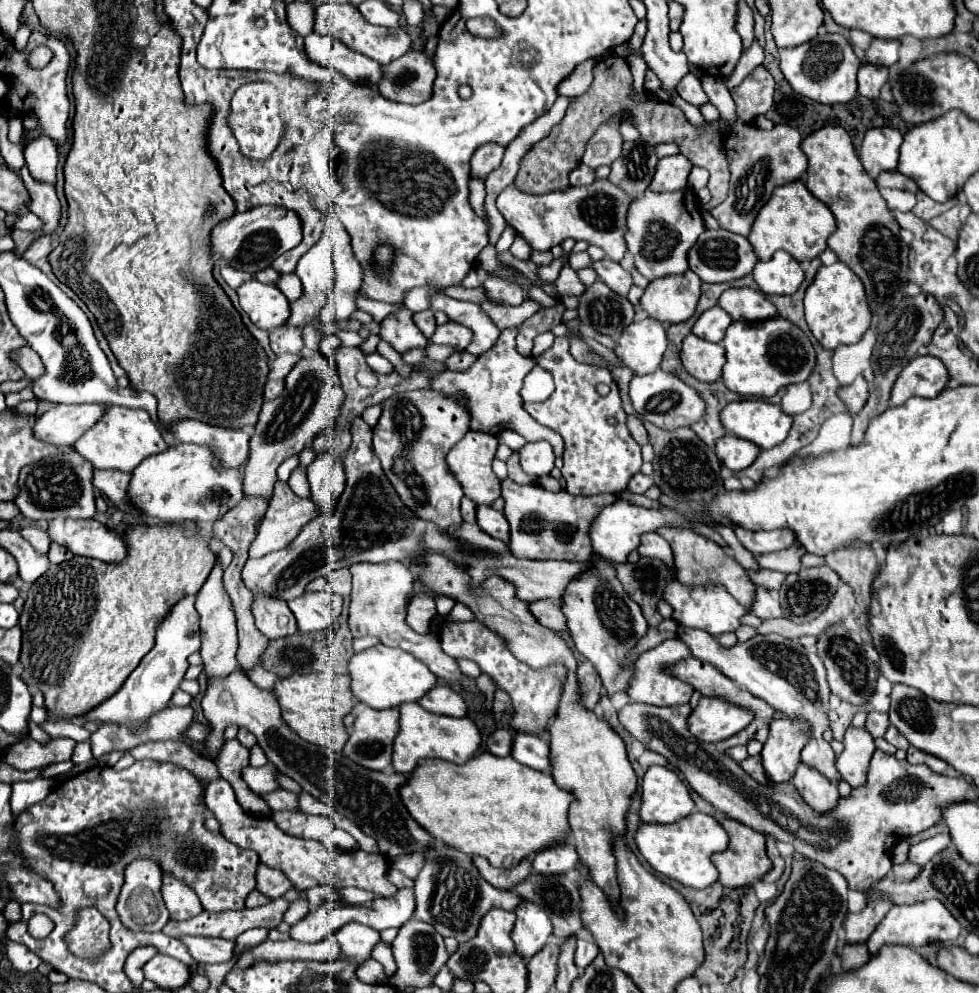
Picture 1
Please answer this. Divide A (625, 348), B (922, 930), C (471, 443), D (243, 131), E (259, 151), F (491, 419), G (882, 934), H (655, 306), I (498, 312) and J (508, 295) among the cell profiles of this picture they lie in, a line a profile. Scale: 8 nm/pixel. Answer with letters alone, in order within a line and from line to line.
A
B G
C
D E
F
H
I
J

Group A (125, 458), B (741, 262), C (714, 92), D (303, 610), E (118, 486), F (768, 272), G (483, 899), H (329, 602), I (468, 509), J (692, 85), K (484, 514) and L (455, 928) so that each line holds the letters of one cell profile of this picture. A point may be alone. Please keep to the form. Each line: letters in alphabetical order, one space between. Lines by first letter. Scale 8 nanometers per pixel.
A
B
C
D H
E
F
G L
I
J
K

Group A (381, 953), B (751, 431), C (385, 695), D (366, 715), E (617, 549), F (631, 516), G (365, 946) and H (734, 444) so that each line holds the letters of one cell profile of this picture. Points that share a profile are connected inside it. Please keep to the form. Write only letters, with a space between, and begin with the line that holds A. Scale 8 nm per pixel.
A
B
C
D
E F
G
H

